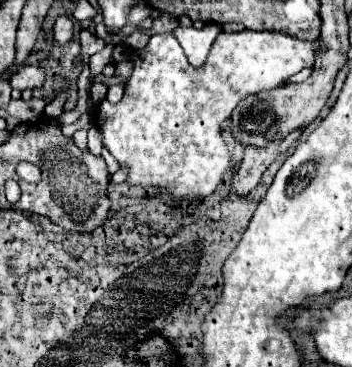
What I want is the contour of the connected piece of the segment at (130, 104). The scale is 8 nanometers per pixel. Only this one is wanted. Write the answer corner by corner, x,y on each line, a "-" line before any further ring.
222,31
210,53
208,53
208,59
202,67
192,67
184,55
184,49
180,47
180,43
176,41
176,37
172,33
164,33
164,35
154,35
150,37
148,45
146,45
146,55
144,57
130,57
132,63
134,63
134,71
130,75
130,79
126,81
124,85
124,97
122,101
118,103
110,103
108,99
100,101
98,107
96,107
96,113
94,113
94,125
102,131
102,137
104,137
104,147
114,155
114,159
120,163
120,167
128,169
128,177
126,177
126,183
128,185
136,185
136,187
158,187
158,189
166,189
172,197
208,197
210,193
214,193
214,189
224,181
224,175
228,173
230,169
230,151
228,151
228,145
222,137
222,125
224,121
228,121
232,117
232,111
234,107
238,105
238,101
246,99
248,95
254,95
254,93
260,93
260,91
266,91
266,89
276,89
276,87
282,87
292,75
296,75
302,67
310,65
314,61
314,45
318,45
316,41
314,43
308,43
308,41
298,41
298,39
292,39
288,35
282,35
282,33
270,33
270,31
240,31
240,33
226,33

